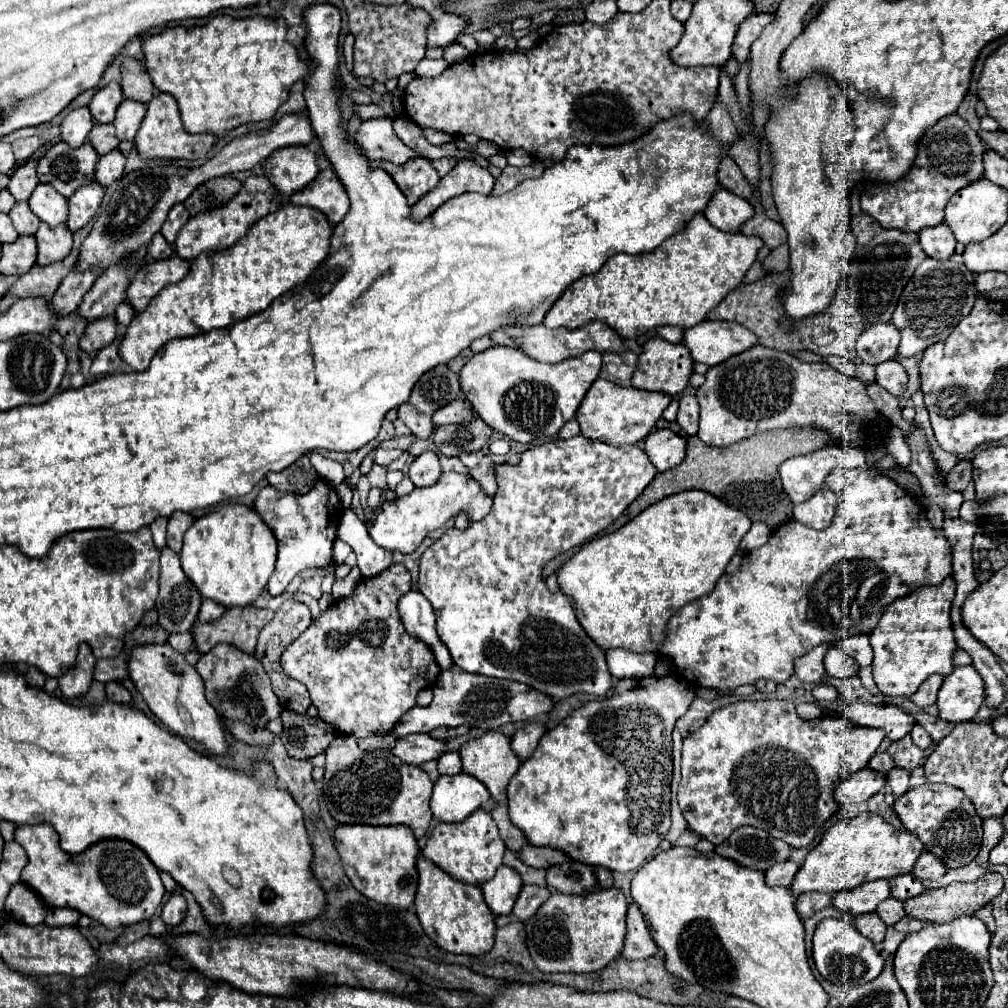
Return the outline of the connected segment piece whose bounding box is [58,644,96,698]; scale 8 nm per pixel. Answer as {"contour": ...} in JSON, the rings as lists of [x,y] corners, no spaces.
{"contour":[[[80,644],[80,652],[78,652],[78,658],[76,658],[74,666],[58,678],[60,690],[66,698],[84,696],[90,690],[90,684],[94,682],[94,676],[92,676],[94,664],[96,664],[96,658],[92,656],[90,646]]]}

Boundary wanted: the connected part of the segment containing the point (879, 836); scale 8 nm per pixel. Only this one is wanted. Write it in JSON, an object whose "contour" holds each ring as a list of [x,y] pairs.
{"contour":[[[862,812],[852,820],[838,822],[822,836],[820,844],[806,856],[790,888],[794,890],[794,894],[806,892],[838,894],[842,890],[856,888],[870,880],[880,878],[890,880],[894,876],[912,872],[922,850],[924,844],[914,834],[892,828],[876,814]]]}

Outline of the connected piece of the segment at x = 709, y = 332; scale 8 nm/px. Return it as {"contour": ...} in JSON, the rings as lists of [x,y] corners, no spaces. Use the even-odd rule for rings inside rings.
{"contour":[[[710,320],[684,328],[682,338],[682,344],[690,350],[692,360],[702,362],[706,366],[716,366],[726,358],[748,350],[756,342],[756,336],[736,322]]]}

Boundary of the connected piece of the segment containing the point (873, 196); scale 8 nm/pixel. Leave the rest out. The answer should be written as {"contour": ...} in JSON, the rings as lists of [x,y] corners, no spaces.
{"contour":[[[958,114],[938,120],[936,126],[932,126],[918,142],[916,162],[902,180],[890,186],[868,184],[864,188],[860,196],[862,212],[878,220],[884,228],[898,228],[904,232],[920,232],[928,226],[940,224],[944,220],[944,206],[950,196],[984,174],[984,150],[986,144]]]}

